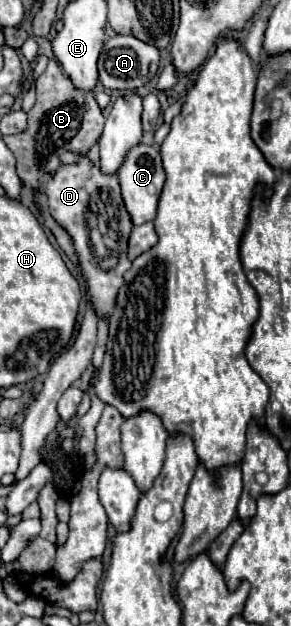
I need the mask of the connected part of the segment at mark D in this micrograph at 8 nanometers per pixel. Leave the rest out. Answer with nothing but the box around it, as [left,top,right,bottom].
[47,157,133,317]

